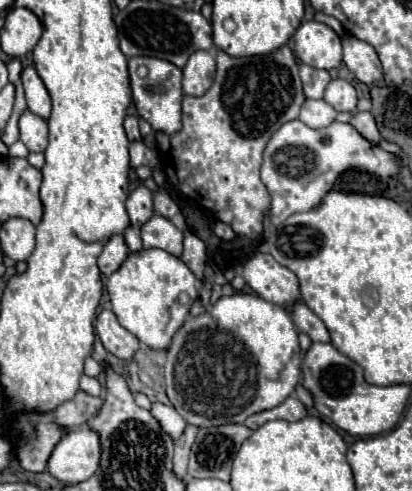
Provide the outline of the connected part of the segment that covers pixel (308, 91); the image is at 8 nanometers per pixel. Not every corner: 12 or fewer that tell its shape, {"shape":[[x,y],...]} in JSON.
{"shape":[[307,64],[299,66],[307,98],[323,98],[331,74]]}

